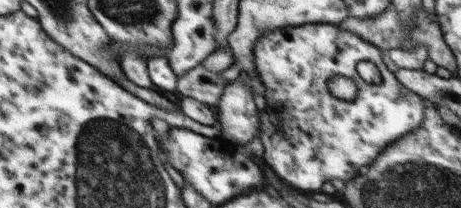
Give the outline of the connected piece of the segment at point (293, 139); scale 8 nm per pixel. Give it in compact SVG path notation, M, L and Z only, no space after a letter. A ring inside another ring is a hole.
M306 23L285 25L278 30L267 30L255 42L255 72L266 88L267 109L260 113L260 140L264 148L264 160L274 174L289 188L301 191L321 192L325 182L340 179L344 182L357 177L362 169L374 164L376 158L404 134L410 134L422 126L425 101L398 82L395 73L382 61L382 50L357 34L344 30L339 25L328 23ZM368 60L374 62L381 74L381 83L376 85L364 81L356 71L356 64ZM342 75L354 81L356 98L342 100L334 98L328 88L329 80Z

